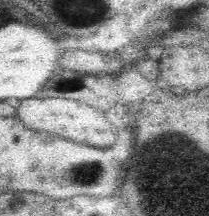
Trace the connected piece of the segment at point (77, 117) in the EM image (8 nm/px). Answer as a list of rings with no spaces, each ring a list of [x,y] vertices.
[[[24,99],[18,105],[18,115],[16,117],[24,123],[24,127],[34,129],[34,131],[48,131],[48,133],[56,133],[64,139],[76,141],[80,145],[88,145],[92,147],[110,147],[110,123],[104,119],[104,114],[100,115],[100,111],[96,111],[90,105],[84,103],[76,103],[72,99]]]

